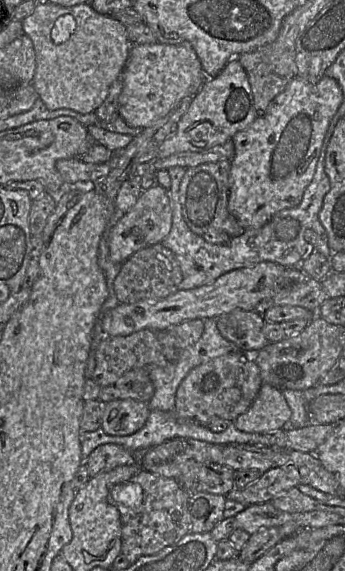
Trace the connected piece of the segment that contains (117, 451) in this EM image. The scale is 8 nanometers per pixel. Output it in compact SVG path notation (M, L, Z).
M104 444L97 447L84 463L90 478L93 478L118 466L130 464L132 461L132 452L117 444Z

